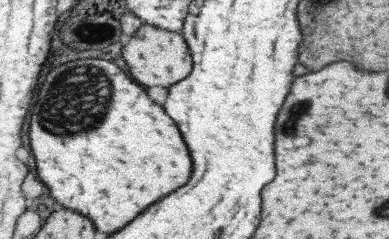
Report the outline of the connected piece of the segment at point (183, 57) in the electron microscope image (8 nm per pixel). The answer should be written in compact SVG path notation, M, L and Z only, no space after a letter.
M147 23L141 25L130 38L125 39L122 56L131 78L145 88L146 86L169 88L172 84L183 80L191 72L194 63L181 32L163 30L157 25Z

